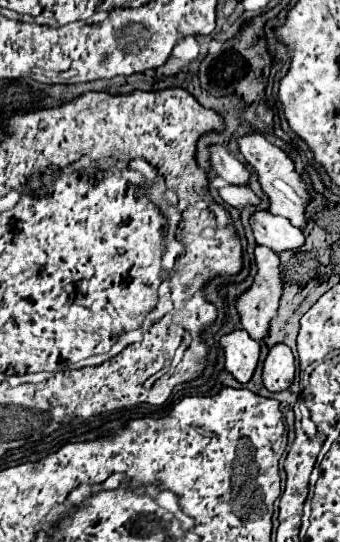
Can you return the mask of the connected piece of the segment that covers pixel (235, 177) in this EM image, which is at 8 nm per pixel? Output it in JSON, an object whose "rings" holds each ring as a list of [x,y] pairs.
{"rings":[[[211,144],[207,146],[209,150],[209,164],[211,170],[221,176],[225,182],[229,184],[247,184],[249,180],[249,172],[243,166],[243,162],[239,162],[237,158],[233,158],[225,146],[221,144]]]}

